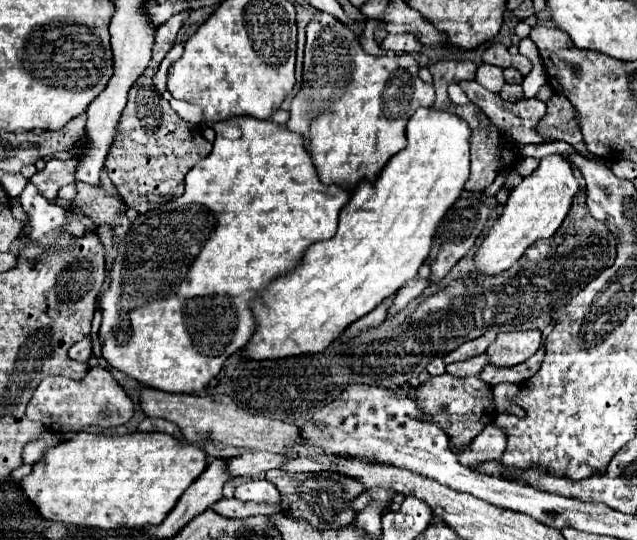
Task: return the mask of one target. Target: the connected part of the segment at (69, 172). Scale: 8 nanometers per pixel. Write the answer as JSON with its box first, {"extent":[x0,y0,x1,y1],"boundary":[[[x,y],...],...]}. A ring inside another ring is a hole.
{"extent":[31,156,77,200],"boundary":[[[77,156],[67,162],[65,160],[49,160],[41,172],[36,172],[31,176],[31,182],[35,184],[39,194],[43,194],[47,200],[53,200],[53,198],[57,198],[55,194],[61,186],[75,182],[73,180],[75,166],[77,166]]]}

